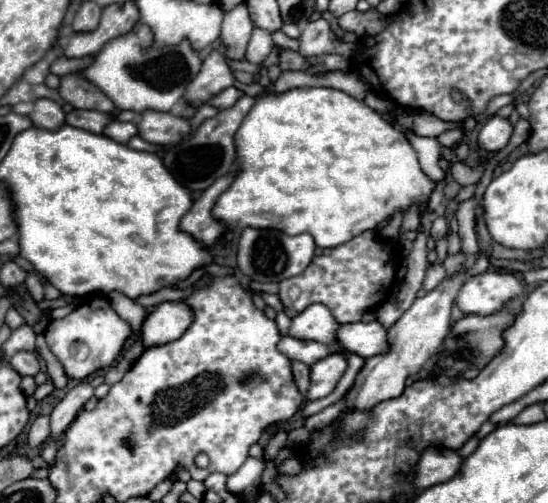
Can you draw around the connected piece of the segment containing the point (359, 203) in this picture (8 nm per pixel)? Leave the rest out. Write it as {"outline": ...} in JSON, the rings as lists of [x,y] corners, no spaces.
{"outline":[[[293,88],[293,90],[287,90],[283,94],[269,94],[269,96],[257,98],[255,106],[245,116],[241,128],[235,134],[235,146],[237,146],[237,176],[235,176],[233,184],[229,186],[229,190],[225,190],[221,194],[221,198],[217,200],[217,204],[213,208],[215,218],[219,218],[229,230],[253,226],[253,228],[277,228],[285,234],[309,232],[315,238],[315,244],[319,248],[335,248],[335,246],[341,246],[343,242],[349,242],[351,238],[355,238],[367,230],[377,230],[385,220],[393,218],[393,214],[399,210],[407,212],[411,206],[417,206],[419,212],[423,212],[423,208],[427,208],[427,202],[437,186],[437,182],[431,180],[421,170],[419,160],[417,160],[417,152],[413,150],[413,146],[405,138],[405,134],[395,130],[379,112],[369,108],[365,102],[359,102],[353,96],[349,96],[341,90],[335,90],[335,88]]]}

